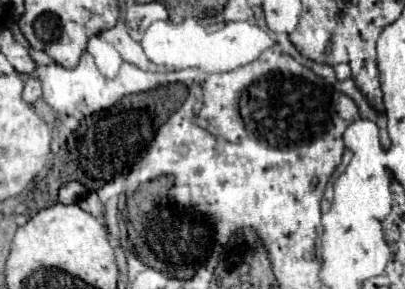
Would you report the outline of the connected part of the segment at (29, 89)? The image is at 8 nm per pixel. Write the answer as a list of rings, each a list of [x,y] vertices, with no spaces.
[[[30,77],[28,81],[26,81],[26,85],[24,85],[24,101],[26,103],[30,103],[30,105],[34,105],[40,97],[42,97],[42,85],[40,85],[40,81],[36,79],[36,77]]]

